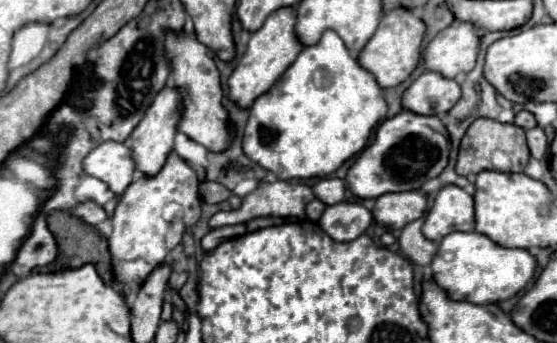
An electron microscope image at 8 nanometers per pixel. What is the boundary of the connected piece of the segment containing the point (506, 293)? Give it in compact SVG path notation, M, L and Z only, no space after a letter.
M477 231L449 233L439 243L439 253L433 263L433 279L443 287L451 299L465 299L471 303L499 303L515 297L535 277L537 259L525 249L507 249Z

